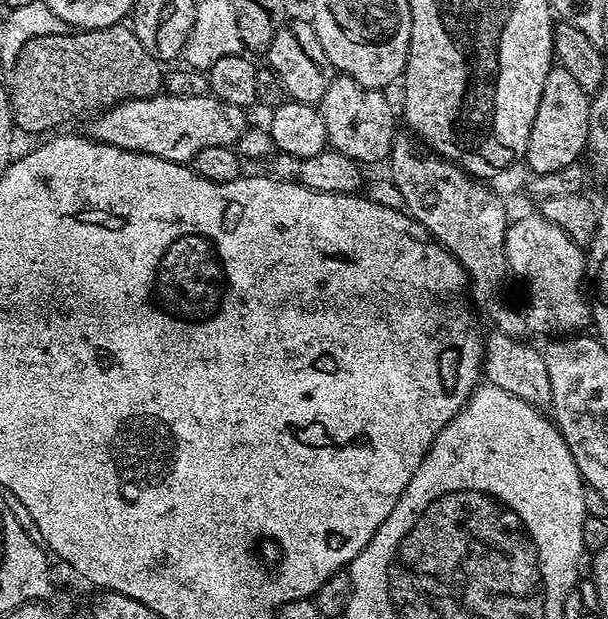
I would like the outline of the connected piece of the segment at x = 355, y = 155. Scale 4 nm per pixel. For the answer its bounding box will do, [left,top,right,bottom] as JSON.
[319,77,395,164]

